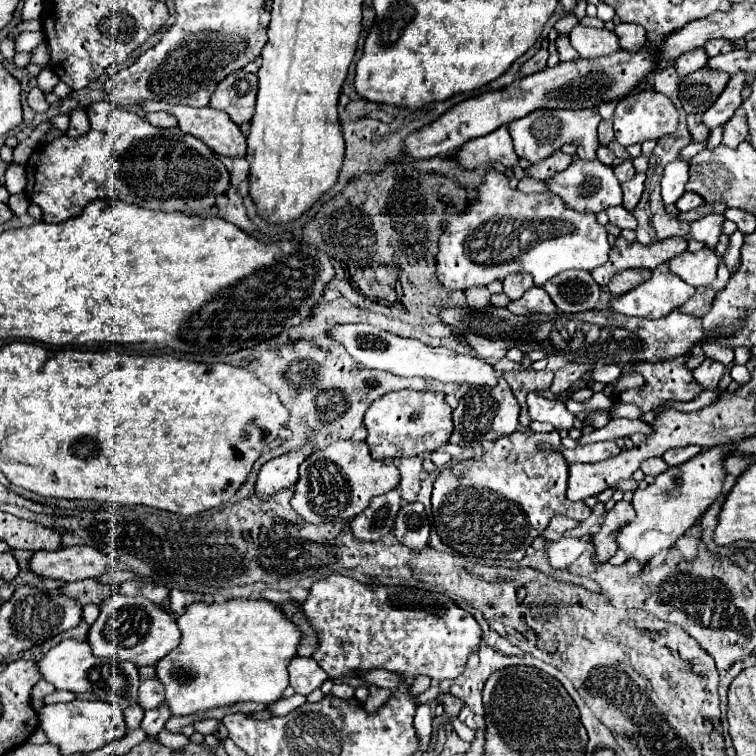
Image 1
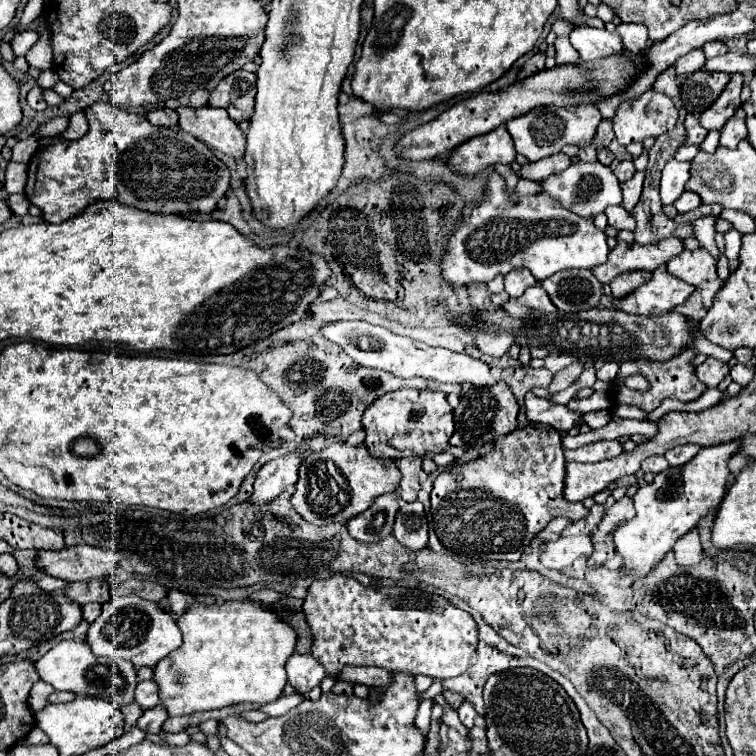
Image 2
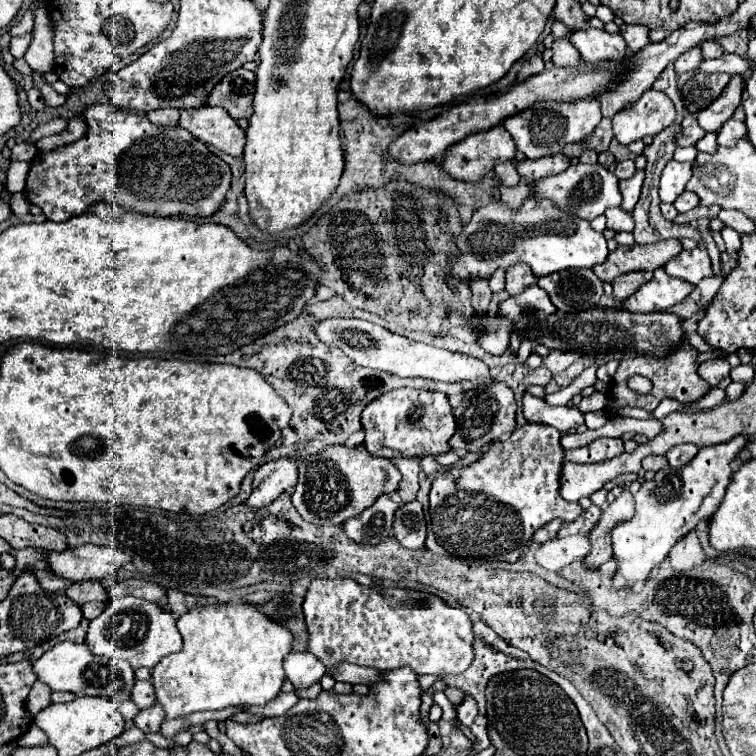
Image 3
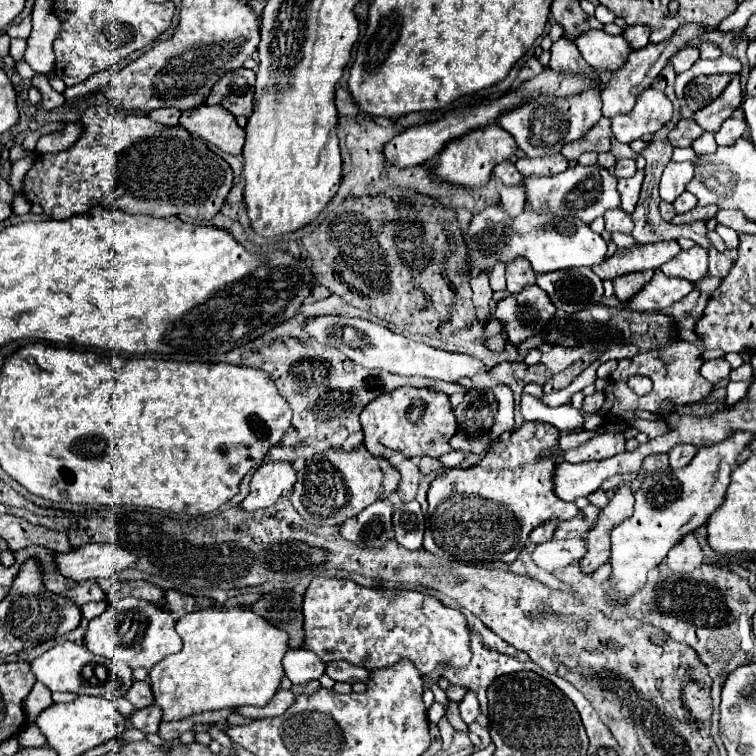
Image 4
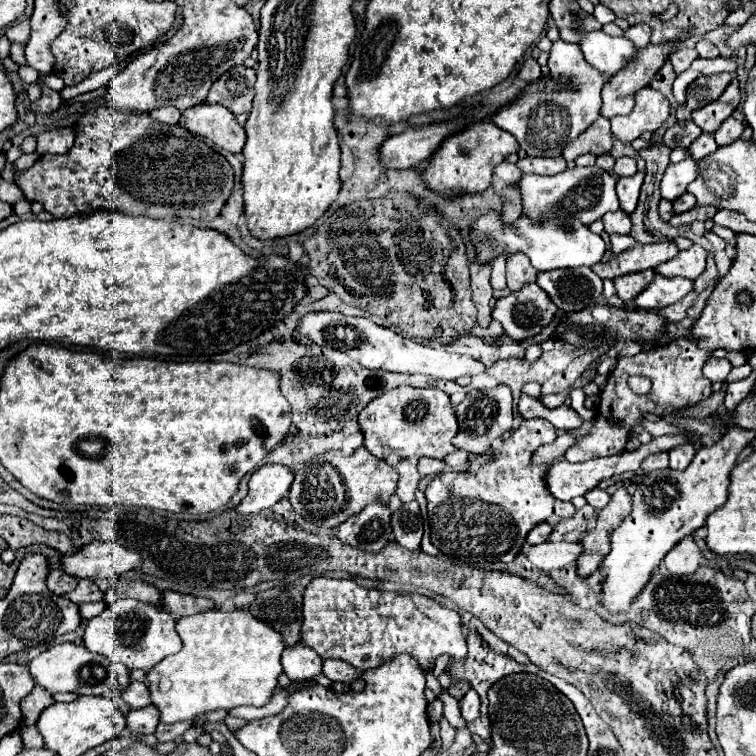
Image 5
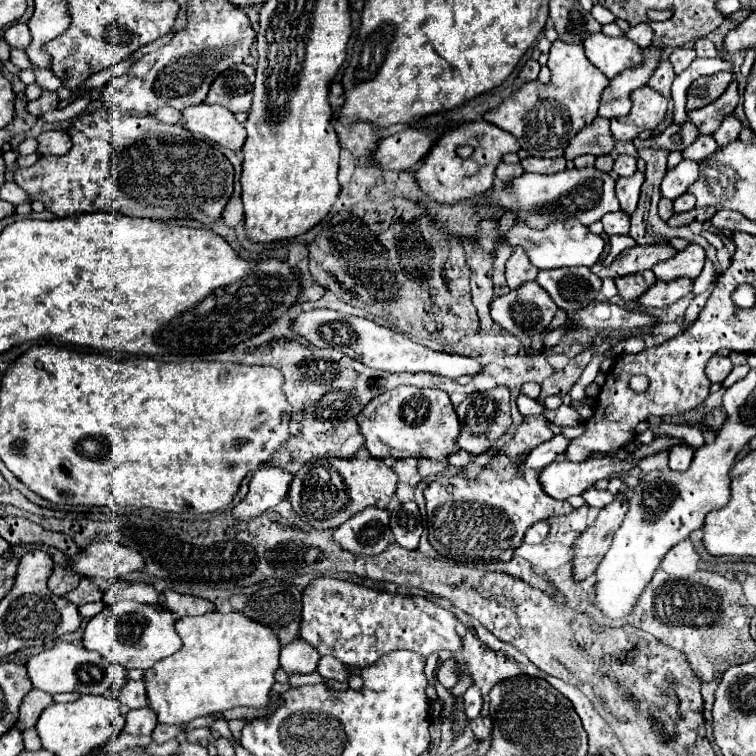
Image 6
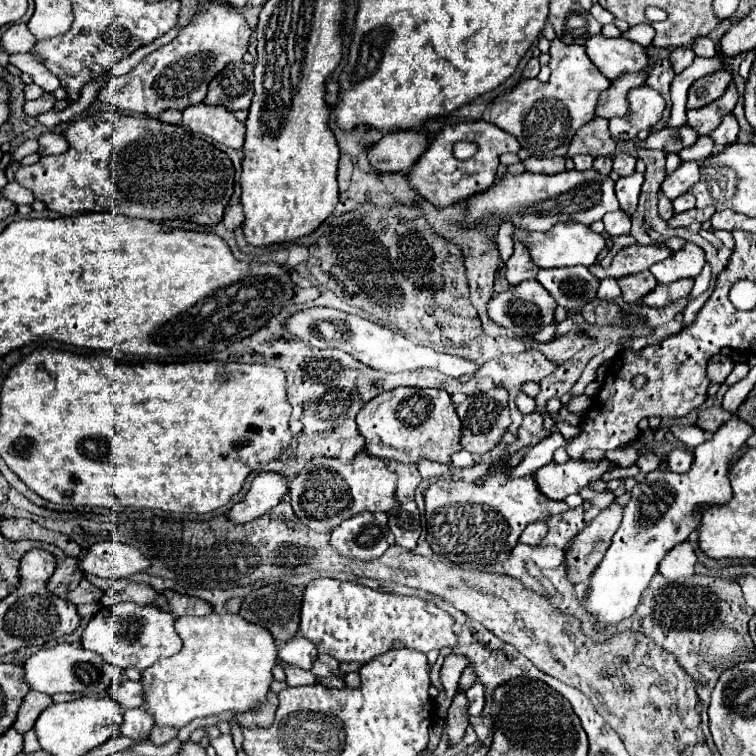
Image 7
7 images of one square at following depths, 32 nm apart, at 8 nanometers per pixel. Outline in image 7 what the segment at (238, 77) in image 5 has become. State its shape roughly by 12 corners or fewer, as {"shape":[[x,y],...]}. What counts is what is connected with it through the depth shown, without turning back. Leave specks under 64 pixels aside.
{"shape":[[236,62],[208,88],[206,104],[248,110],[254,66]]}

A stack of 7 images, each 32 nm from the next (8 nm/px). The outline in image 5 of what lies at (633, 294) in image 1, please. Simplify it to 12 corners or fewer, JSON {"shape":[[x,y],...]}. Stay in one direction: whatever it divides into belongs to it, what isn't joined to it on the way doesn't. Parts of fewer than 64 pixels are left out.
{"shape":[[684,278],[654,280],[640,292],[636,310],[666,308],[688,292],[692,282]]}

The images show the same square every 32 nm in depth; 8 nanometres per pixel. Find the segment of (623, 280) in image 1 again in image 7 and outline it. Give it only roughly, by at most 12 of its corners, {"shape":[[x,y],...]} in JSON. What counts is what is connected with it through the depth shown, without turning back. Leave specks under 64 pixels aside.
{"shape":[[650,270],[618,280],[628,304],[646,296],[658,280]]}

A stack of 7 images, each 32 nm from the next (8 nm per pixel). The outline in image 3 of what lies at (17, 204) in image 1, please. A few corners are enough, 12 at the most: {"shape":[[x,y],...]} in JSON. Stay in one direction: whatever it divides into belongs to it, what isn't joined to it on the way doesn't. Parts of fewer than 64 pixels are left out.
{"shape":[[12,194],[8,204],[16,216],[24,216],[30,202],[24,194]]}

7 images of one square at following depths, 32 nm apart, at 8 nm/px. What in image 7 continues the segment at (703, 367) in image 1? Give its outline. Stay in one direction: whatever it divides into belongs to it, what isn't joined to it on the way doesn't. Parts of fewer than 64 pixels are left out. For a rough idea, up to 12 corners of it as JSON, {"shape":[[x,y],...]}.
{"shape":[[716,354],[708,362],[710,382],[722,384],[732,372],[730,356]]}

